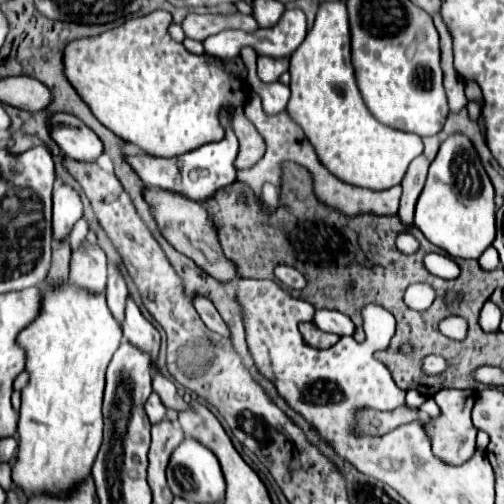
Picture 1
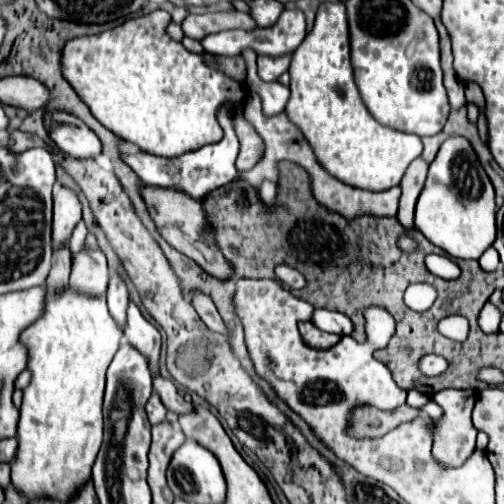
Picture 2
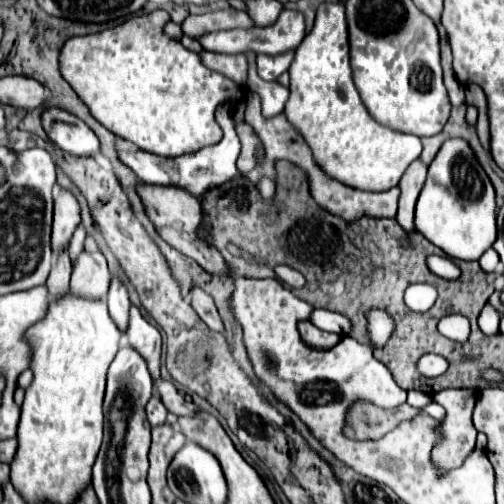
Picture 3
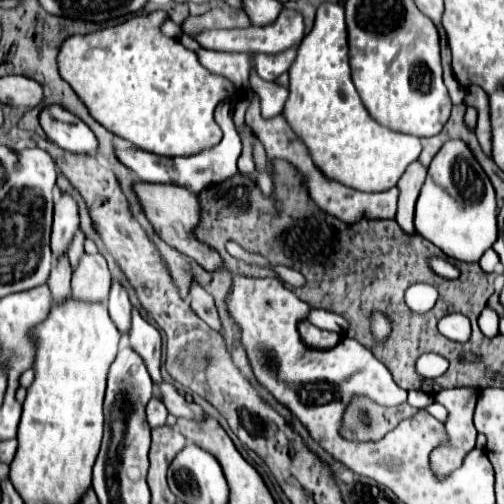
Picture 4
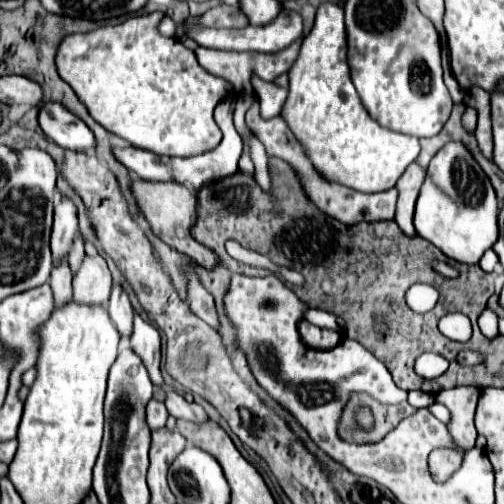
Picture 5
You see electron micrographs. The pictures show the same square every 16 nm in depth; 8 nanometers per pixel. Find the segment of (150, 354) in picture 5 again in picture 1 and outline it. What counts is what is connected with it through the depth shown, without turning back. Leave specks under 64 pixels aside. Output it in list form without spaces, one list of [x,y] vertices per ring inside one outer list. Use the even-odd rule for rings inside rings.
[[[128,294],[126,298],[126,310],[124,310],[124,322],[122,322],[124,338],[132,344],[140,344],[146,352],[152,352],[152,362],[156,360],[158,348],[160,348],[160,334],[158,330],[142,316],[140,308],[136,306],[134,298]]]

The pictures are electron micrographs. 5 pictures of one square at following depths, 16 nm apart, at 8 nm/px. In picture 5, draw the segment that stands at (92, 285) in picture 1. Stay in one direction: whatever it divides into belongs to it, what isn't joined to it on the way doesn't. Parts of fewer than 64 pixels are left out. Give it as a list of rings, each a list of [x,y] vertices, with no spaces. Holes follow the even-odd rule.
[[[84,256],[78,272],[72,278],[74,298],[86,304],[106,304],[112,288],[112,276],[106,260],[96,256]]]

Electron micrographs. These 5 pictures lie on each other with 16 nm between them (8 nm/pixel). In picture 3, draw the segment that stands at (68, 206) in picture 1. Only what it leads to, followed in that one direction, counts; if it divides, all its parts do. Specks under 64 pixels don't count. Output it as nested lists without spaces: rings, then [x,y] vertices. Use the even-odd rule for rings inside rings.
[[[54,186],[54,224],[52,224],[52,250],[58,252],[68,246],[74,228],[80,222],[80,204],[76,196],[62,188]]]

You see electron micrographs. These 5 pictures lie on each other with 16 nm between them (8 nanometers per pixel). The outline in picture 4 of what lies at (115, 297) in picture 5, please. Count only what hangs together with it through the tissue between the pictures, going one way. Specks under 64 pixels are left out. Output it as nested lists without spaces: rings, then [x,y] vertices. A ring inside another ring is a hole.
[[[112,280],[112,288],[108,296],[108,312],[122,334],[126,334],[130,328],[130,308],[132,304],[128,300],[126,288],[118,280]]]

